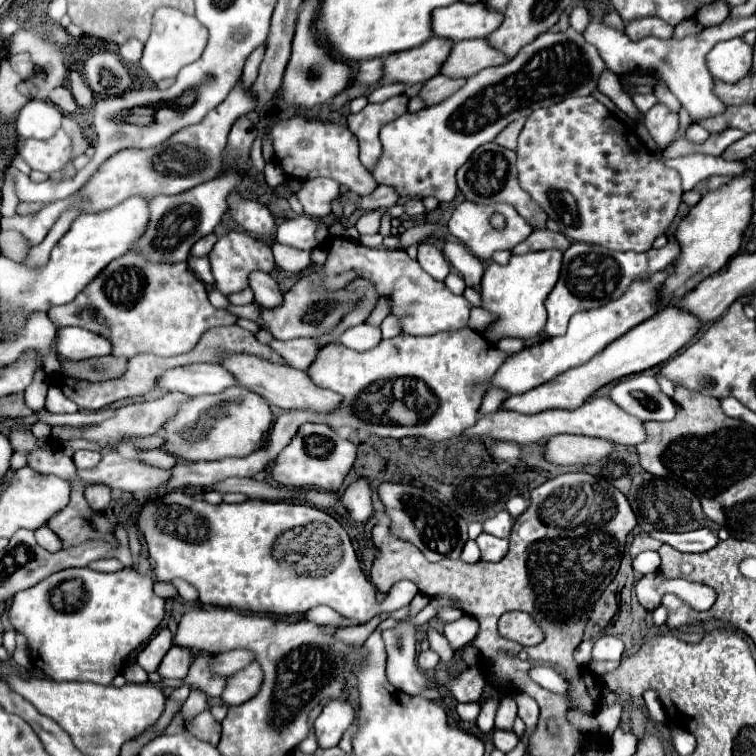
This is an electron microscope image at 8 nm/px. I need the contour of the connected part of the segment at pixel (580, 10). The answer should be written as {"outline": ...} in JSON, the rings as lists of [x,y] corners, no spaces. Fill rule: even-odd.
{"outline":[[[575,5],[575,7],[571,7],[571,11],[569,11],[569,25],[575,29],[575,31],[579,31],[579,33],[583,33],[583,29],[587,27],[587,21],[589,17],[587,17],[587,9],[583,7],[583,5]]]}

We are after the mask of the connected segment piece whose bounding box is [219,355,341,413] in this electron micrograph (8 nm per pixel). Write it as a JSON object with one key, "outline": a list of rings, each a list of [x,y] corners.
{"outline":[[[231,355],[231,359],[223,359],[223,363],[219,363],[219,365],[227,367],[227,371],[231,371],[231,375],[235,375],[237,385],[241,385],[249,391],[255,391],[265,401],[269,401],[271,405],[281,407],[281,409],[311,409],[311,411],[327,413],[327,411],[333,411],[341,401],[341,397],[337,393],[313,385],[305,371],[293,369],[289,365],[271,363],[271,361],[259,359],[255,355]]]}

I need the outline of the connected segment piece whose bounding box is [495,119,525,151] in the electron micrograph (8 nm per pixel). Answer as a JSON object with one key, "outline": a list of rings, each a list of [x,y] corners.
{"outline":[[[517,119],[515,123],[509,123],[497,137],[495,137],[495,143],[501,145],[501,147],[507,147],[507,149],[517,149],[517,135],[521,133],[523,129],[523,123],[525,119]]]}

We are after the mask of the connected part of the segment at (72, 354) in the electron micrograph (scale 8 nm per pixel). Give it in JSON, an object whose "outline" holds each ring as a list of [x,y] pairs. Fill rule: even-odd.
{"outline":[[[61,327],[57,333],[57,353],[67,359],[91,359],[101,355],[111,355],[111,341],[93,331],[83,331],[83,327]]]}

